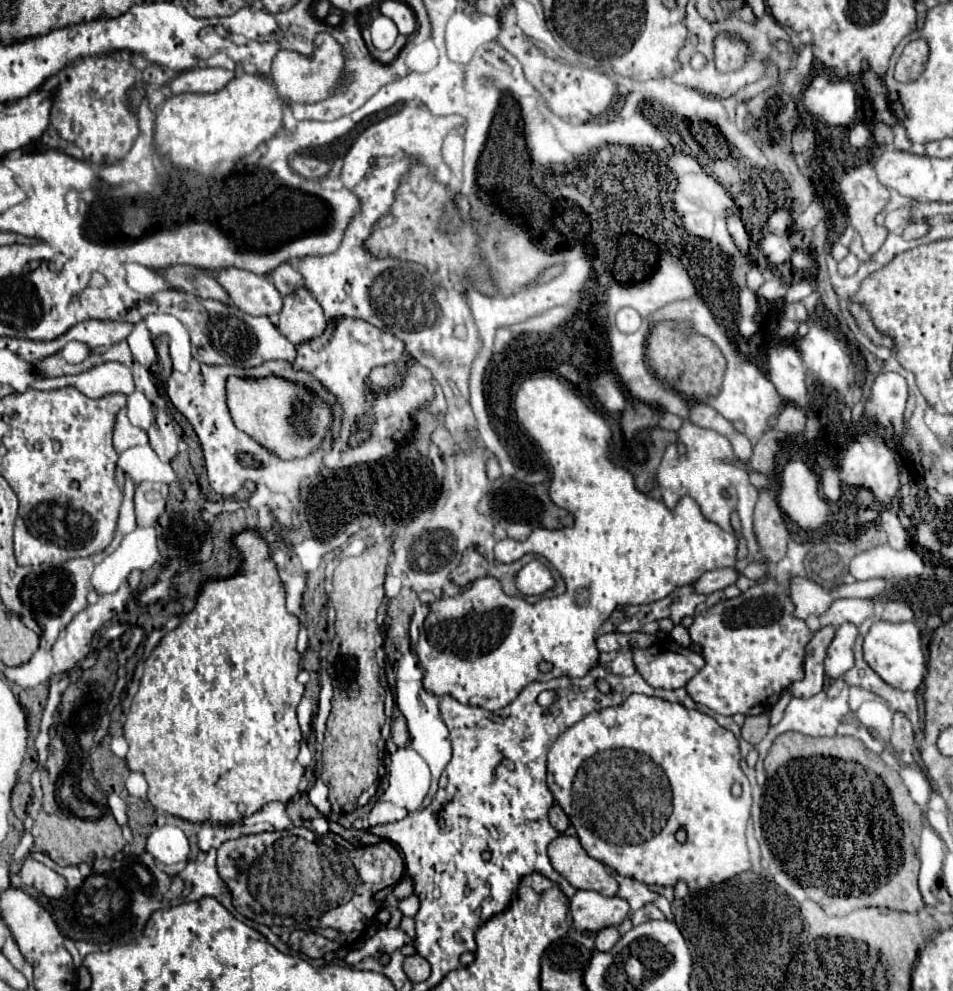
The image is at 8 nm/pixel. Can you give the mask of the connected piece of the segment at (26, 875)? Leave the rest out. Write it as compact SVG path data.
M26 858L22 870L20 870L20 878L24 886L32 886L38 892L46 894L48 898L60 898L66 892L66 880L56 874L52 868Z

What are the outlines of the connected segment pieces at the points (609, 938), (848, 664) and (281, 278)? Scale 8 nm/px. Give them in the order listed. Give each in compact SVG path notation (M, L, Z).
M608 926L596 934L596 950L610 950L620 938L620 932L616 926Z
M850 622L842 624L838 630L836 630L836 636L828 648L828 654L826 654L826 674L832 676L832 678L840 678L846 670L850 670L854 666L854 652L852 652L852 646L854 646L854 640L858 636L858 628Z
M280 264L278 268L274 268L270 272L270 278L276 286L276 290L284 296L290 294L292 290L296 290L296 286L302 286L304 280L300 278L300 272L292 266L292 264Z

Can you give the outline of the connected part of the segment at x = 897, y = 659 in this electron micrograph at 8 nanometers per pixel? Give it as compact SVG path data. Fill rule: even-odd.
M886 620L874 622L864 638L864 660L890 686L900 690L916 690L926 672L926 660L922 654L922 640L918 626L914 622L900 622L900 624Z

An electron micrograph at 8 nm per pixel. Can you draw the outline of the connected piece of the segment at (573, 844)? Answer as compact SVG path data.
M560 834L548 846L548 856L556 872L560 872L574 888L594 890L602 896L614 896L618 882L608 874L600 860L590 858L576 836Z

